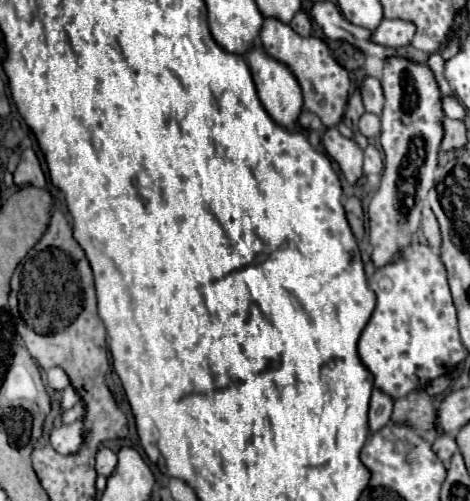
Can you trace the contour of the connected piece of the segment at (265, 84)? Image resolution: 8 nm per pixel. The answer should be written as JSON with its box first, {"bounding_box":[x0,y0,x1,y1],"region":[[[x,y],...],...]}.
{"bounding_box":[245,46,303,130],"region":[[[255,46],[253,50],[249,50],[249,52],[245,54],[245,60],[247,60],[247,64],[249,64],[253,82],[255,82],[255,86],[257,86],[259,100],[261,100],[263,108],[267,110],[267,114],[271,116],[271,120],[273,120],[275,124],[287,128],[287,130],[295,128],[297,118],[299,118],[301,108],[303,108],[303,96],[301,96],[301,88],[299,88],[295,76],[291,74],[291,70],[289,70],[283,62],[279,62],[279,60],[275,60],[275,58],[271,58],[271,56],[267,56],[267,54],[263,52],[263,48],[259,48],[259,46]]]}

